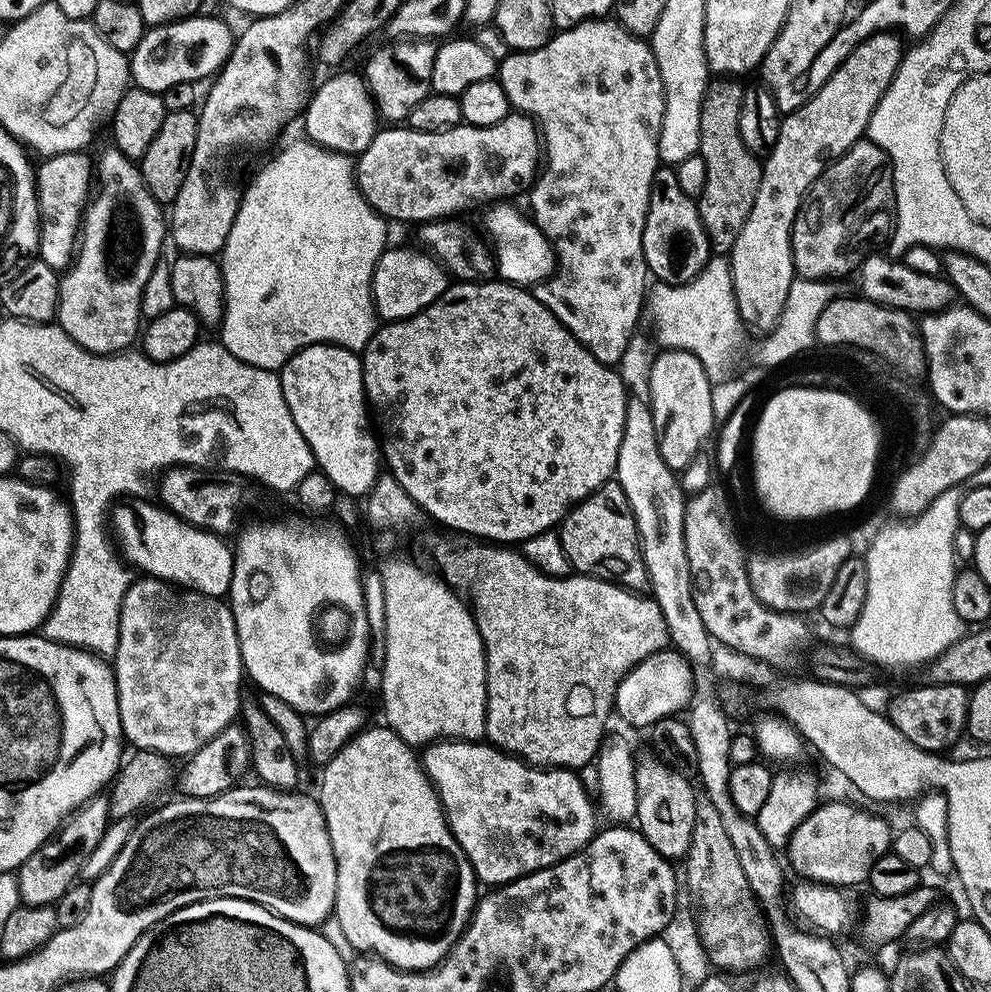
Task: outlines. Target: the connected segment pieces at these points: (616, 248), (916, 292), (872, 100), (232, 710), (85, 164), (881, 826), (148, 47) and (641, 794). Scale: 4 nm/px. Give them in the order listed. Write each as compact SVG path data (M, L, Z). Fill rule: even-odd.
M597 18L594 20L583 20L582 23L574 25L564 31L557 31L551 40L545 42L538 50L530 50L529 52L513 52L507 53L508 57L505 60L501 59L498 64L498 79L502 90L506 90L506 98L509 105L515 111L524 113L525 116L531 116L536 121L540 135L542 137L542 152L546 157L546 163L543 165L542 171L537 175L531 189L532 195L532 212L530 211L531 219L536 223L540 229L544 231L544 236L552 241L552 251L556 254L556 271L546 280L541 280L539 284L535 285L534 294L538 298L538 302L542 302L542 306L546 306L546 310L550 310L558 317L566 326L566 330L570 330L570 334L576 341L582 345L586 350L590 350L590 354L594 354L594 358L598 358L598 362L609 366L619 365L619 360L623 358L628 352L628 343L632 340L632 335L636 332L636 323L640 320L640 311L643 313L646 308L646 289L650 284L650 273L646 262L644 261L644 251L642 250L642 234L644 233L644 223L646 222L646 214L648 213L648 199L650 198L650 190L654 182L654 174L656 169L661 167L662 161L660 158L660 127L664 121L664 83L662 82L662 74L658 70L658 62L655 61L655 56L652 53L652 46L647 39L635 36L628 33L626 29L620 24L620 21L615 18Z
M869 254L864 257L864 263L859 265L860 289L859 295L865 300L874 300L887 308L897 308L913 314L931 314L943 312L957 303L956 287L949 282L947 276L941 274L918 274L918 270L910 270L899 259L889 259L887 255Z
M892 30L876 32L870 38L866 38L806 103L781 119L777 141L774 142L771 152L762 160L754 206L750 206L750 214L746 222L742 222L742 230L738 230L738 238L730 253L734 298L740 308L740 320L745 329L753 328L754 331L760 332L759 334L767 334L775 327L786 306L792 281L797 279L792 257L792 227L801 206L804 205L804 197L811 190L812 183L823 174L824 169L839 156L849 152L867 133L868 123L882 94L886 94L898 66L904 60L906 44L903 42L905 43Z
M150 575L133 579L129 589L126 590L125 597L122 598L118 632L118 646L114 653L118 710L120 711L124 739L133 749L146 752L160 752L163 756L169 758L177 758L176 756L187 758L192 753L197 752L203 744L210 742L210 738L217 736L223 728L229 727L241 715L242 695L240 696L240 683L245 683L246 673L244 663L242 662L242 654L240 653L236 619L231 607L221 597L207 596L205 593L179 587L173 583L168 583L166 580L156 579Z
M87 151L58 153L41 159L35 169L36 197L40 200L38 259L57 270L67 269L73 263L78 247L78 229L90 199L88 183L91 185L94 180L94 160L88 155Z
M844 800L821 803L790 834L786 847L787 867L792 867L800 880L852 890L855 884L867 885L874 862L889 855L893 837L894 828L882 817L856 804L847 804Z
M204 15L188 16L185 20L175 20L173 24L158 24L145 31L137 48L130 53L130 76L135 87L163 90L170 86L178 86L178 82L201 82L200 80L207 81L215 77L232 52L234 32L228 29L226 21L219 20L216 16Z
M642 755L635 766L637 812L636 826L650 846L668 860L677 861L687 857L691 835L694 832L695 811L698 794L690 780L681 772L671 769L655 755Z

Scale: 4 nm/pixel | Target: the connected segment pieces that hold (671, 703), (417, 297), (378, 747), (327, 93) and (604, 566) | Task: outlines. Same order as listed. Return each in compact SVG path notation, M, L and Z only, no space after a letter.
M661 650L650 654L650 658L646 658L624 675L616 691L614 712L626 723L647 729L664 717L675 717L681 710L687 709L693 695L692 665L675 650Z
M385 247L378 258L372 279L372 301L381 321L405 320L430 306L447 290L450 276L436 256L414 248Z
M381 726L381 728L365 727L364 731L353 736L342 746L340 752L330 758L330 762L323 765L324 777L320 780L320 793L318 799L320 809L326 818L326 826L330 834L330 846L334 850L336 859L336 907L334 920L340 923L340 932L353 944L360 954L380 956L387 964L401 968L403 972L427 972L429 968L435 968L448 957L448 952L458 942L458 938L464 933L465 926L472 918L472 910L476 907L478 899L478 881L462 846L454 838L450 830L448 820L444 816L444 807L440 805L440 796L436 793L434 785L428 781L424 772L421 757L414 753L413 745L407 744L393 728Z
M359 71L356 72L336 72L329 80L324 80L316 88L316 93L311 93L310 99L307 101L306 107L303 109L304 116L304 132L303 135L307 139L312 140L316 144L328 148L332 152L340 152L344 156L353 158L359 157L361 152L366 150L366 146L370 146L370 142L376 137L378 131L378 113L376 103L368 90L365 78Z
M604 484L572 507L560 521L558 535L569 565L579 575L602 578L633 590L648 588L648 571L642 558L634 514L620 484Z

